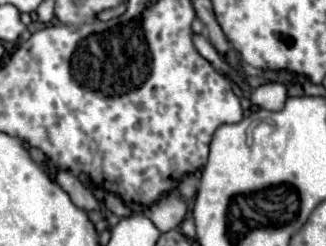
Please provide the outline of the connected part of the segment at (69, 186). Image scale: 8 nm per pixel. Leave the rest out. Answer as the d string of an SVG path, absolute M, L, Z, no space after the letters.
M58 171L56 183L70 195L72 203L74 203L78 209L84 209L84 211L100 209L100 201L92 195L92 191L90 191L88 187L84 187L84 185L78 181L78 177L70 175L68 171Z

